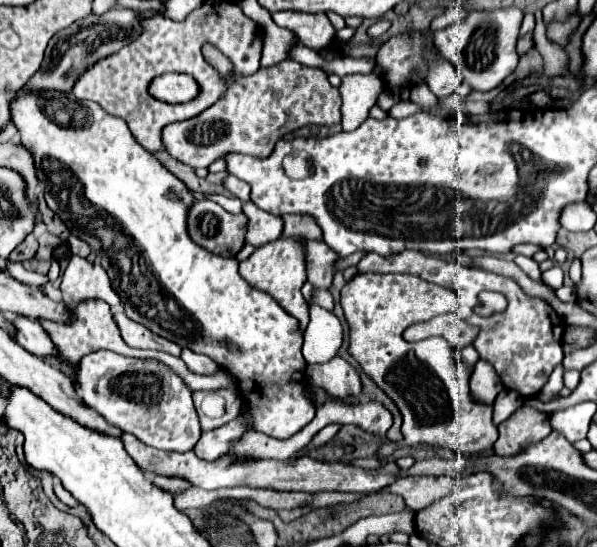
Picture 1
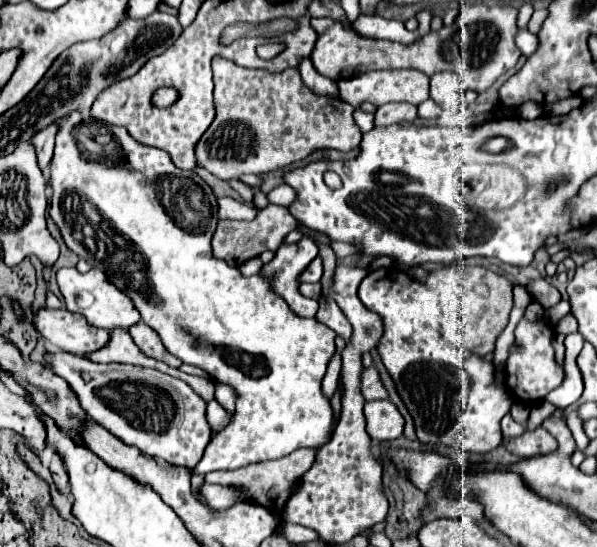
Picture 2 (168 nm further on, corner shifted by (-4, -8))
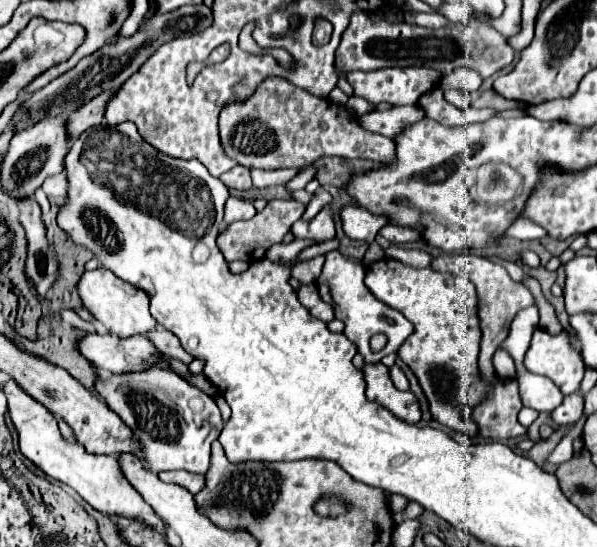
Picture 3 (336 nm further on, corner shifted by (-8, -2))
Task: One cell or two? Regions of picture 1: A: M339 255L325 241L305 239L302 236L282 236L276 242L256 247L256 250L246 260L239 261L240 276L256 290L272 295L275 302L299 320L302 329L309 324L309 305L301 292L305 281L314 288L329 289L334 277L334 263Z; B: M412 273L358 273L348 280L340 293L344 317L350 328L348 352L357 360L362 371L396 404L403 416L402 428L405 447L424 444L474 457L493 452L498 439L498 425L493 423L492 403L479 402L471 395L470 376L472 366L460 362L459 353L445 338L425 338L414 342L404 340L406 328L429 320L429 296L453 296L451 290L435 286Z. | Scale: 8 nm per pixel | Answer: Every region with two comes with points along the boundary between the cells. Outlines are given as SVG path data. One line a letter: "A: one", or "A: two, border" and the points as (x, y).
A: two, border (306, 239), (305, 274), (307, 280)
B: one

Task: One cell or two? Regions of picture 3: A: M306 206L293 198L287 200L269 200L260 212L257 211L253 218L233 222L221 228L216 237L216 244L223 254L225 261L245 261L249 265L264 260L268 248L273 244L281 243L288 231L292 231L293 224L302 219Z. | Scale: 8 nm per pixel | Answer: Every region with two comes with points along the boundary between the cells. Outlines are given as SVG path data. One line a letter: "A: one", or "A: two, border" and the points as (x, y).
A: one

